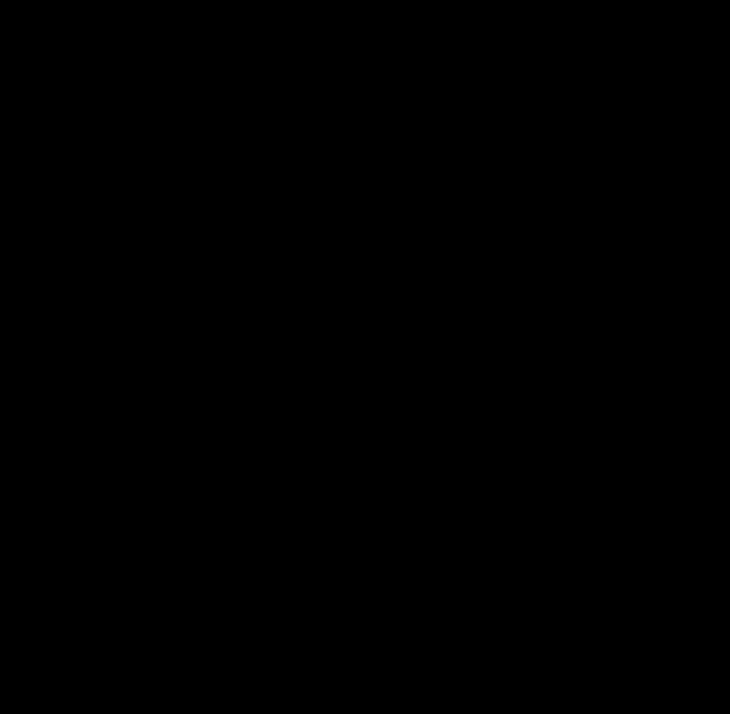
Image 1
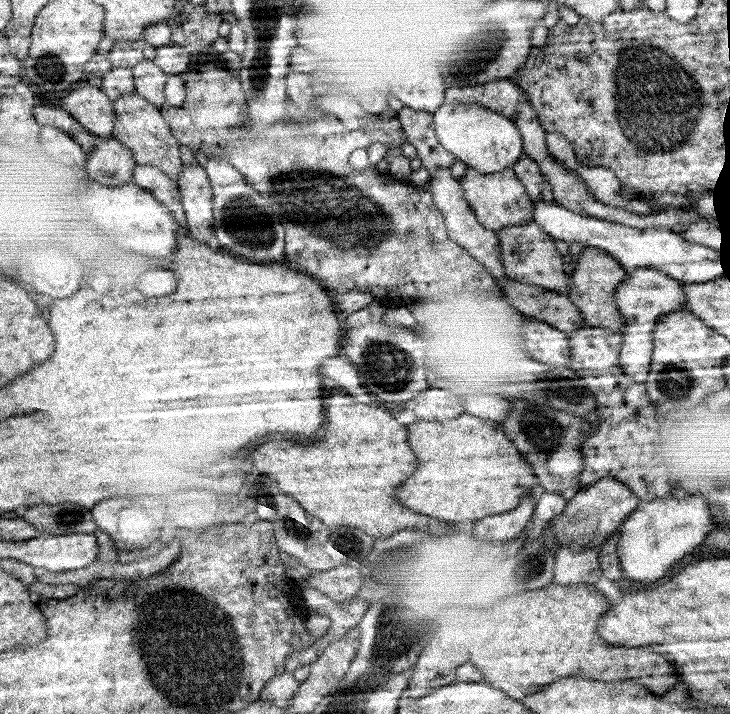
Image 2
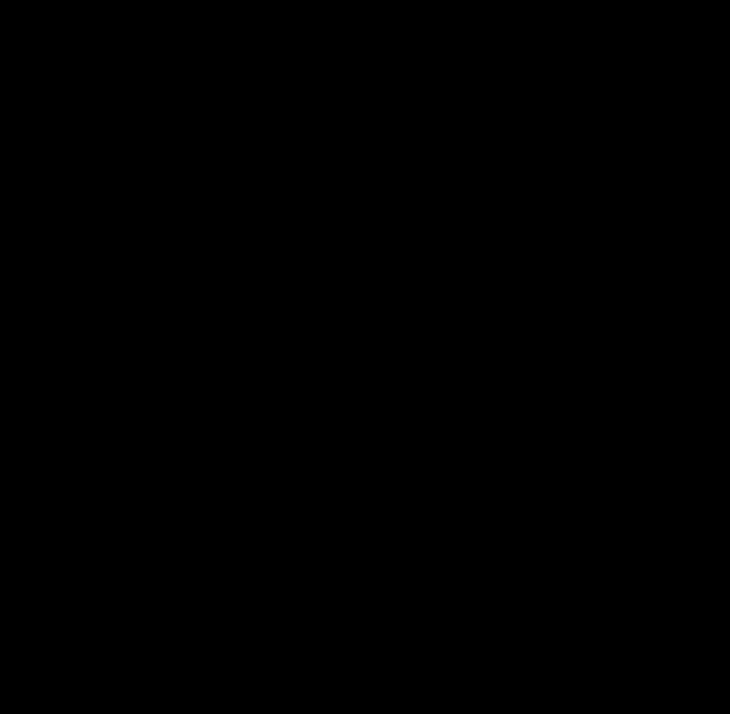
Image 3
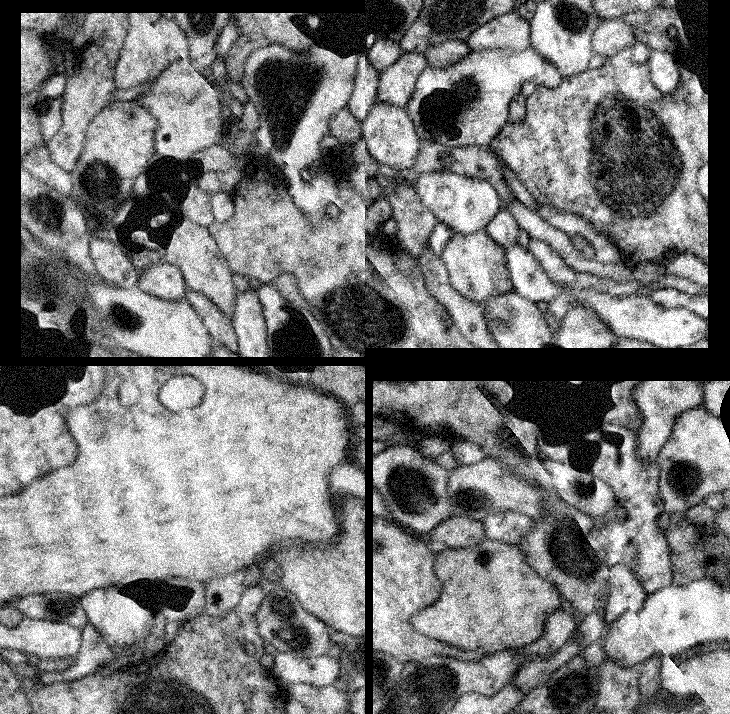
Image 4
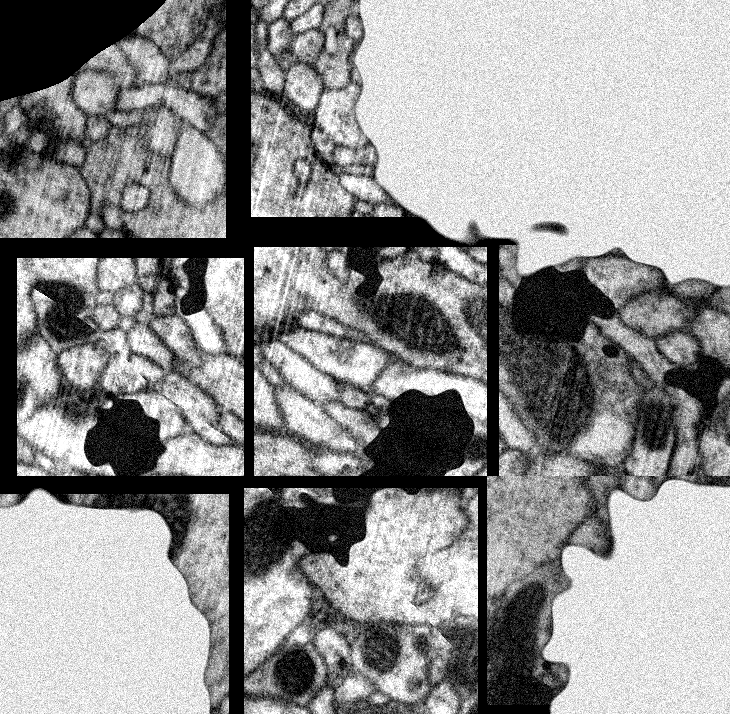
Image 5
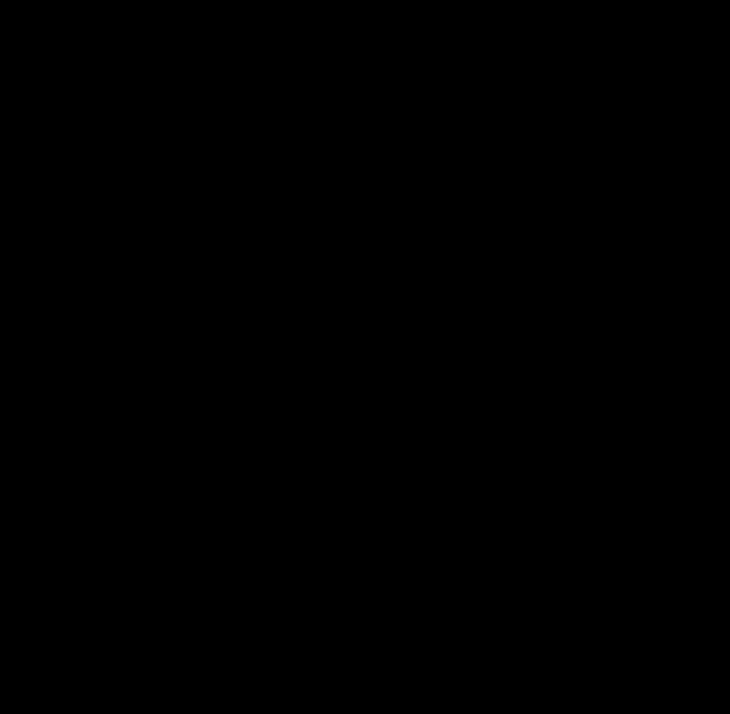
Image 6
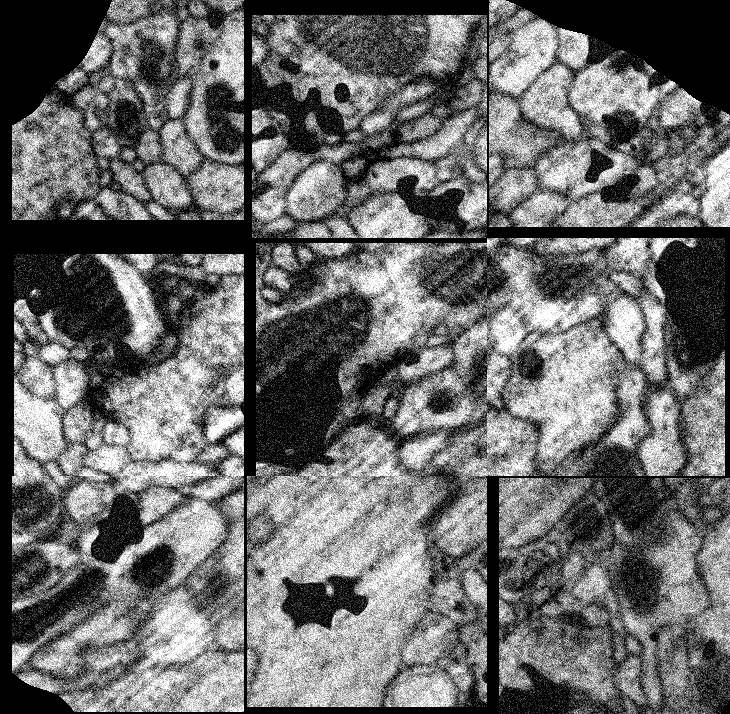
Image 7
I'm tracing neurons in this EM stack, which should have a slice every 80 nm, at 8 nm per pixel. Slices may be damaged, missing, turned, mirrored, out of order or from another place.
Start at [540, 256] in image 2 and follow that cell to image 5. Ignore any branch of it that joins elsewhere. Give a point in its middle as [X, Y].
[616, 281]

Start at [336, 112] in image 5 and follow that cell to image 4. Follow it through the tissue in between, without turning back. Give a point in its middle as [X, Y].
[390, 134]

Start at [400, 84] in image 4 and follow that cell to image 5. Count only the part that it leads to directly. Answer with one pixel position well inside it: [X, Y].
[332, 66]

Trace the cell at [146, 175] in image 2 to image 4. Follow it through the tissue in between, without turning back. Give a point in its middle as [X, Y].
[220, 325]

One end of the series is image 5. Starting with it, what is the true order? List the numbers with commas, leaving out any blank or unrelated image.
5, 7, 4, 2

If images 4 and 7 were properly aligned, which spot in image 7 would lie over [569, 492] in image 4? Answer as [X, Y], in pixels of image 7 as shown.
[567, 247]

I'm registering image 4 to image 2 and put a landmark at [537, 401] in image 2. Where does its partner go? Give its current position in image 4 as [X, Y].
[573, 530]

